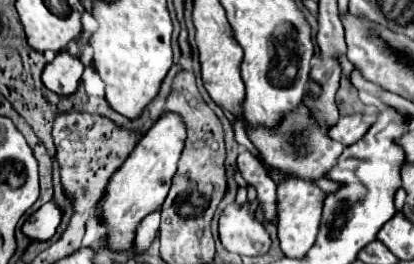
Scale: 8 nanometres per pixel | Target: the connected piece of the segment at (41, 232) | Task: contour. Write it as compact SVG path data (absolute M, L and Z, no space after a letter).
M47 202L45 206L41 206L35 214L31 214L25 224L21 226L21 232L29 238L29 240L49 240L57 226L61 222L61 212L57 208L55 202Z

